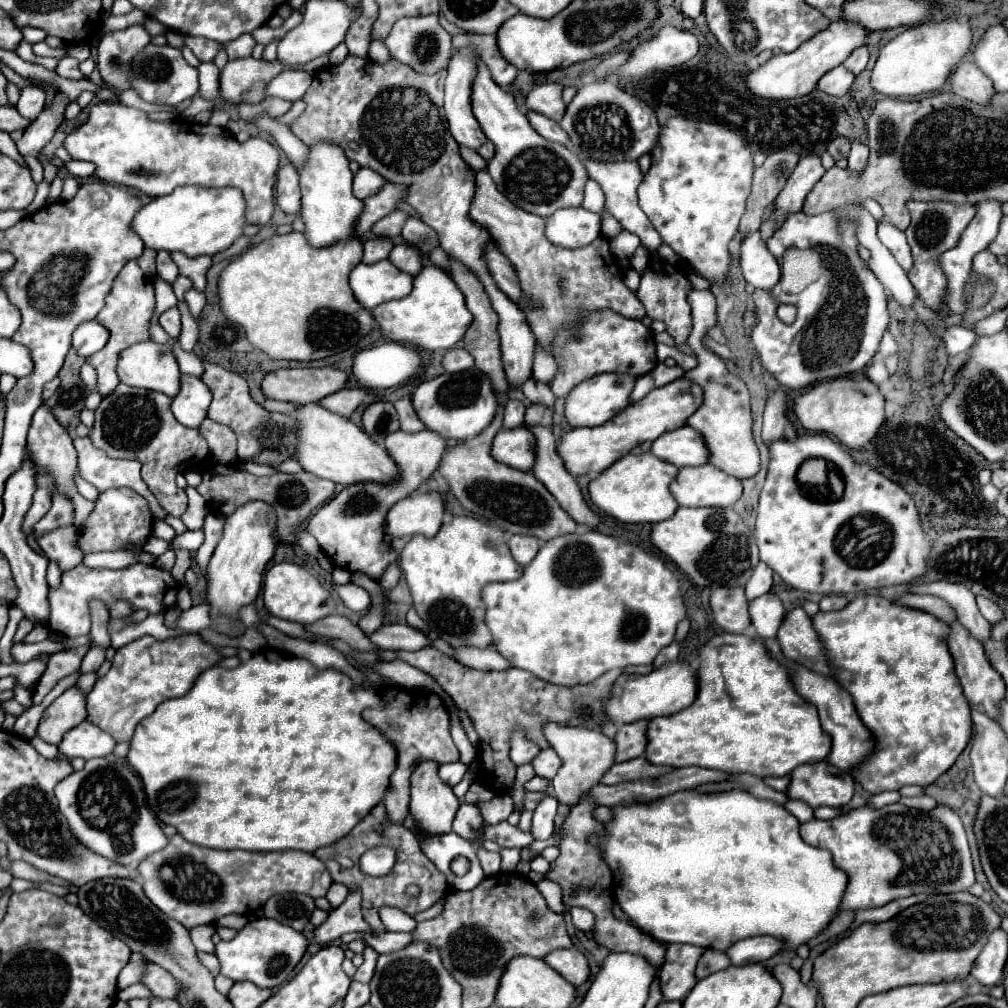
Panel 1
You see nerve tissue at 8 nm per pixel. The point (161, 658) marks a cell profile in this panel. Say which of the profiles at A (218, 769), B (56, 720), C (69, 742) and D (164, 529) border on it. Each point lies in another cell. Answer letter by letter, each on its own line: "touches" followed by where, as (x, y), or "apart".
A: touches (169, 699)
B: touches (85, 707)
C: touches (103, 729)
D: apart

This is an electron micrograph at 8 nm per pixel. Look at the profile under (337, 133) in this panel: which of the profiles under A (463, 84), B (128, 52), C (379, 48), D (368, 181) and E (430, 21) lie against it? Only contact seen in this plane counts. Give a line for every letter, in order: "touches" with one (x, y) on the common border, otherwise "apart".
A: touches (444, 112)
B: apart
C: touches (376, 60)
D: touches (374, 171)
E: touches (415, 69)

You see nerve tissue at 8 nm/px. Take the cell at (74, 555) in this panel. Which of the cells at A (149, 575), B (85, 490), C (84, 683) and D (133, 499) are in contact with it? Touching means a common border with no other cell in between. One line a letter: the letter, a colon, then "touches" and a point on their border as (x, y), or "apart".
A: touches (71, 569)
B: apart
C: apart
D: touches (76, 543)

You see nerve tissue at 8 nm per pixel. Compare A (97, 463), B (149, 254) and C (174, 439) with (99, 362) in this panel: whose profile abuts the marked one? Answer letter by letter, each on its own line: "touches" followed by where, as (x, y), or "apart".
A: apart
B: touches (142, 271)
C: touches (111, 391)

